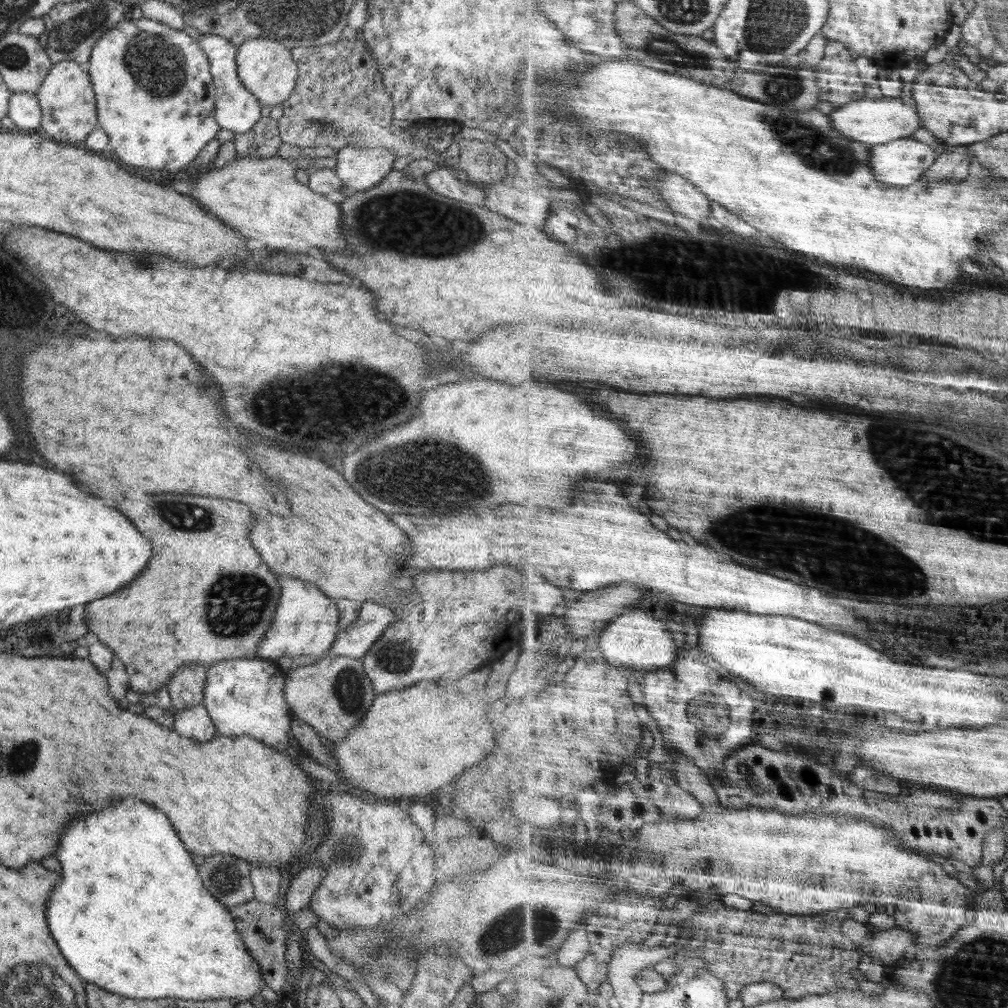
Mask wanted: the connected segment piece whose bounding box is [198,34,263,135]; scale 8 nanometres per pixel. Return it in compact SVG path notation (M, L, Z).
M203 34L199 45L208 57L210 72L213 76L213 85L217 93L214 118L220 128L226 128L233 133L244 134L248 132L262 117L263 105L242 84L237 73L236 51L237 46L218 35Z

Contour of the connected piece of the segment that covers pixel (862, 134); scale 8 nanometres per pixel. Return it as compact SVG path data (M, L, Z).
M868 96L865 100L840 107L830 115L833 118L833 126L837 127L840 134L872 147L911 137L917 130L925 128L916 104L908 106L899 97L870 99Z

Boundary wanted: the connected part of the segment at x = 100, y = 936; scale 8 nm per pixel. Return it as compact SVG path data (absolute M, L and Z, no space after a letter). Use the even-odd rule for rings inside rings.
M124 798L92 814L74 818L67 826L69 827L64 829L62 838L60 838L58 852L55 852L55 857L61 866L61 879L57 882L56 888L52 890L50 900L47 900L46 922L50 926L52 938L56 940L58 948L62 950L62 956L70 962L72 970L80 978L83 978L86 983L95 984L114 994L134 999L181 998L184 1001L198 1001L203 1004L204 1002L215 1003L218 999L236 999L241 1003L251 1002L254 997L260 995L260 989L267 984L260 974L258 963L247 952L237 932L234 919L230 917L230 910L218 902L218 899L214 898L209 890L206 890L200 878L198 865L192 861L192 854L186 851L178 833L162 812L158 812L156 808L136 798Z

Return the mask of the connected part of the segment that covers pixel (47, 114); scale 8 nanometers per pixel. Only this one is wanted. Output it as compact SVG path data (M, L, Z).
M77 62L53 63L35 96L41 108L40 129L46 138L76 145L98 126L96 95L94 95L92 81L86 68Z

